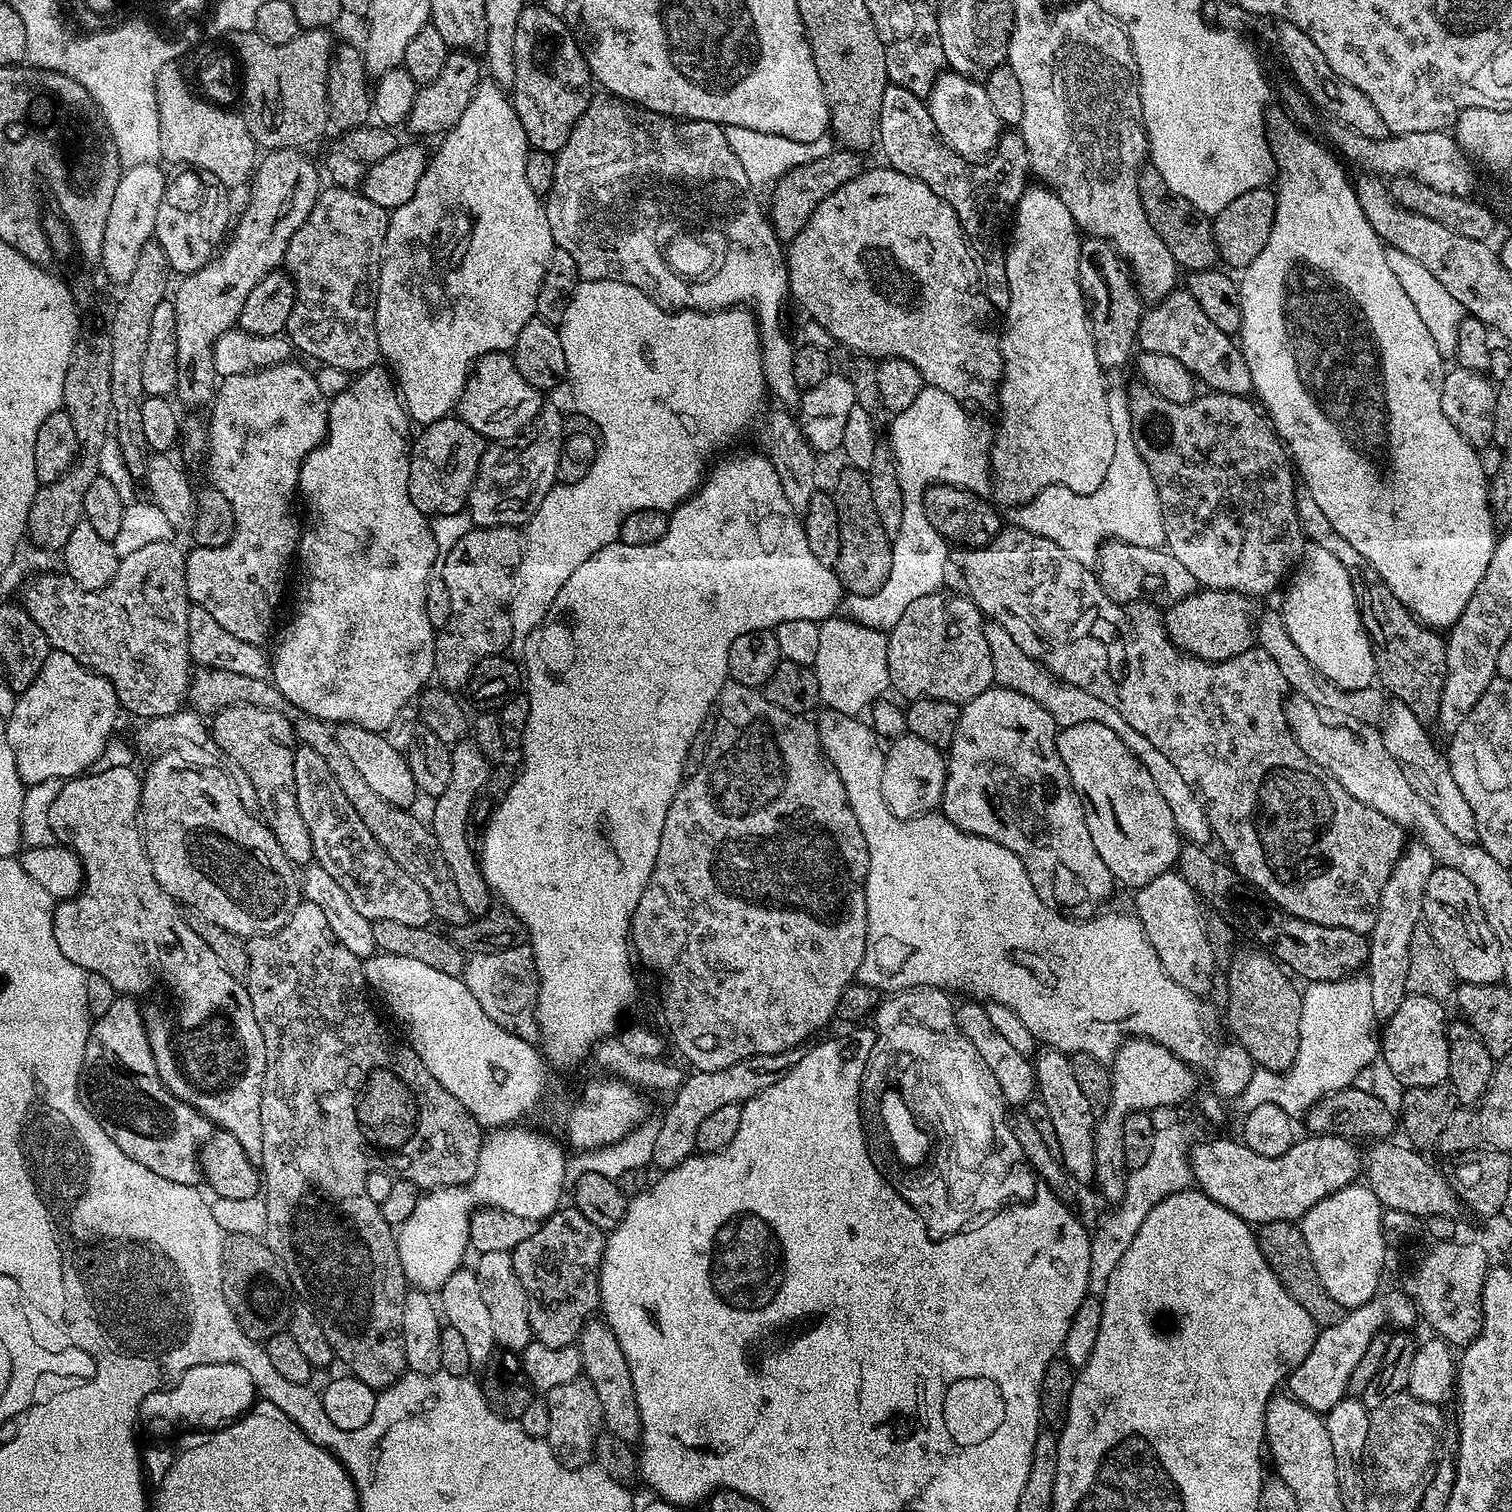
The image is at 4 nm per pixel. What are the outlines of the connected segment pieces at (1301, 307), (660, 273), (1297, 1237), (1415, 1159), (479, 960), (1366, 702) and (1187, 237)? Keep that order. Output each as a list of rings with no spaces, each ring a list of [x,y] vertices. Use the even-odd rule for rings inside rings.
[[[1283,107],[1267,109],[1264,130],[1276,163],[1276,213],[1270,238],[1266,238],[1266,244],[1262,246],[1254,262],[1243,269],[1241,276],[1244,277],[1239,277],[1238,280],[1242,316],[1238,343],[1246,366],[1250,368],[1252,392],[1262,405],[1272,427],[1276,429],[1276,435],[1284,441],[1298,469],[1303,487],[1307,488],[1314,502],[1318,502],[1318,507],[1322,514],[1326,514],[1332,529],[1342,534],[1342,538],[1346,538],[1346,542],[1350,542],[1350,546],[1354,546],[1354,550],[1358,550],[1358,554],[1362,554],[1362,558],[1370,562],[1370,566],[1380,575],[1381,582],[1392,591],[1394,598],[1398,598],[1398,602],[1402,602],[1402,606],[1421,624],[1437,630],[1451,629],[1458,622],[1462,610],[1466,610],[1466,602],[1470,602],[1474,590],[1478,590],[1478,582],[1482,582],[1496,549],[1498,525],[1488,502],[1489,473],[1484,473],[1478,449],[1466,442],[1466,438],[1462,438],[1462,434],[1454,430],[1454,422],[1450,422],[1450,418],[1442,414],[1445,357],[1438,354],[1438,346],[1434,346],[1434,338],[1430,338],[1422,317],[1418,315],[1418,310],[1414,310],[1414,302],[1410,302],[1406,290],[1402,290],[1398,278],[1386,263],[1388,248],[1374,226],[1370,226],[1366,214],[1362,214],[1362,206],[1358,206],[1356,185],[1350,176],[1348,180],[1348,172],[1343,168],[1345,165],[1341,157],[1327,143],[1319,144]]]
[[[596,94],[586,106],[582,118],[578,118],[566,146],[562,146],[562,150],[555,153],[555,157],[554,186],[546,197],[550,234],[553,245],[557,248],[565,248],[570,254],[570,258],[574,258],[576,269],[580,271],[580,279],[617,280],[623,284],[629,284],[645,292],[657,304],[667,305],[672,310],[717,312],[720,308],[747,306],[752,315],[756,317],[756,323],[760,329],[760,365],[764,371],[764,383],[767,391],[771,395],[773,392],[784,403],[781,405],[799,405],[802,389],[794,382],[794,366],[792,365],[797,345],[792,344],[787,330],[784,329],[784,299],[787,301],[790,296],[786,252],[782,247],[782,242],[776,237],[776,232],[771,226],[765,209],[764,212],[760,209],[760,204],[756,201],[755,194],[752,193],[755,192],[754,186],[746,178],[746,170],[742,170],[742,162],[738,162],[734,150],[730,148],[730,142],[726,138],[724,128],[714,122],[677,120],[675,116],[663,116],[657,112],[640,108],[637,104],[620,99],[619,96]],[[636,204],[640,204],[640,208],[644,208],[644,204],[648,204],[648,212],[640,212],[640,216],[636,216]],[[664,224],[672,224],[672,228],[676,228],[676,224],[692,224],[692,228],[700,228],[700,232],[696,232],[696,236],[704,236],[704,240],[708,240],[708,244],[716,244],[716,248],[712,248],[712,252],[716,252],[716,272],[712,272],[712,280],[708,280],[708,284],[692,284],[692,288],[688,288],[688,284],[684,284],[684,280],[672,280],[672,272],[668,272],[668,264],[664,264],[664,256],[660,256],[660,248],[656,248],[656,244],[664,244]]]
[[[1291,1220],[1282,1222],[1270,1222],[1261,1224],[1258,1228],[1260,1249],[1274,1274],[1282,1282],[1282,1286],[1310,1314],[1310,1318],[1316,1323],[1317,1329],[1334,1326],[1334,1322],[1342,1322],[1346,1309],[1338,1306],[1334,1298],[1330,1298],[1326,1286],[1322,1286],[1322,1278],[1318,1278],[1318,1270],[1314,1270],[1314,1262],[1310,1258],[1310,1250],[1306,1247],[1306,1238],[1302,1238],[1302,1230],[1299,1223]]]
[[[1376,1142],[1362,1156],[1362,1176],[1366,1186],[1380,1199],[1387,1210],[1402,1210],[1417,1218],[1434,1215],[1457,1215],[1458,1201],[1449,1177],[1444,1176],[1427,1160],[1423,1151],[1411,1146],[1388,1144],[1392,1142]]]
[[[521,946],[510,950],[477,952],[469,955],[464,965],[462,979],[470,994],[474,994],[478,1006],[482,1006],[486,1018],[490,1018],[490,1022],[498,1022],[502,1030],[523,1040],[539,1041],[540,1027],[536,1021],[536,999],[540,983],[531,947]]]
[[[1279,611],[1268,612],[1261,620],[1255,621],[1254,640],[1259,648],[1266,650],[1266,654],[1270,654],[1270,658],[1274,658],[1280,671],[1280,680],[1288,683],[1295,695],[1306,698],[1306,702],[1314,702],[1314,706],[1320,709],[1321,713],[1327,714],[1329,717],[1341,716],[1344,719],[1341,721],[1344,722],[1357,720],[1360,724],[1379,725],[1383,721],[1386,715],[1385,693],[1376,686],[1346,690],[1326,679],[1310,662],[1306,662],[1306,658],[1298,650],[1298,646],[1294,646],[1294,640],[1290,638],[1290,634],[1286,634],[1284,618]]]
[[[1141,167],[1138,174],[1138,198],[1142,202],[1142,210],[1146,212],[1146,218],[1150,218],[1150,226],[1154,226],[1158,238],[1162,238],[1162,242],[1166,242],[1166,250],[1170,250],[1170,254],[1176,259],[1176,263],[1181,269],[1197,272],[1213,267],[1217,263],[1216,243],[1212,241],[1212,229],[1209,221],[1197,212],[1194,206],[1190,206],[1190,202],[1186,202],[1186,198],[1175,196],[1162,182],[1162,174],[1158,174],[1156,168]]]

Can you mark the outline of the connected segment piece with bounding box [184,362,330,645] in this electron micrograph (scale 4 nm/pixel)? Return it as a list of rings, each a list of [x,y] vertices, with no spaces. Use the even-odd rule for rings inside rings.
[[[285,362],[283,364],[275,364],[269,368],[263,368],[257,372],[247,372],[246,374],[234,374],[233,376],[223,377],[219,381],[215,397],[210,405],[212,417],[206,420],[208,430],[208,447],[206,449],[206,461],[208,460],[208,476],[211,487],[218,489],[219,492],[226,497],[226,502],[230,502],[230,506],[234,510],[234,522],[236,529],[234,530],[234,538],[230,538],[230,542],[226,542],[226,546],[218,546],[217,548],[193,547],[193,552],[189,551],[184,557],[186,562],[186,588],[188,590],[189,601],[195,607],[207,610],[216,621],[218,626],[222,626],[222,630],[230,630],[230,634],[234,634],[234,638],[242,638],[242,642],[250,642],[251,644],[263,645],[264,639],[272,632],[272,623],[276,620],[276,607],[280,604],[280,599],[284,596],[284,587],[288,584],[288,567],[293,567],[294,557],[298,552],[300,543],[300,533],[302,531],[301,517],[296,517],[296,512],[292,509],[292,503],[297,503],[298,489],[300,486],[300,471],[304,459],[313,452],[320,443],[326,438],[328,433],[328,406],[329,397],[324,395],[324,391],[320,388],[320,381],[315,371],[311,372],[308,368],[303,368],[297,362]]]

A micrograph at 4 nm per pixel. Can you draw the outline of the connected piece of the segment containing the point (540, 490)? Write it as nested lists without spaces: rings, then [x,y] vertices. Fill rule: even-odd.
[[[545,406],[514,439],[489,443],[480,459],[476,482],[466,505],[473,525],[478,528],[527,525],[538,506],[542,506],[542,498],[558,483],[556,475],[565,435],[563,414]]]

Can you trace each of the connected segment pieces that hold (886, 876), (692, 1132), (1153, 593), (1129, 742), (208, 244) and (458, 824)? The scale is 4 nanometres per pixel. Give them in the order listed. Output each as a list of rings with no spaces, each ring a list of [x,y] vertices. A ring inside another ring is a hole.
[[[827,710],[821,711],[818,727],[820,730],[820,744],[824,748],[824,755],[830,767],[836,771],[838,778],[842,778],[842,786],[846,786],[848,804],[854,810],[858,826],[866,840],[868,847],[868,873],[864,883],[866,894],[866,914],[868,915],[868,937],[866,950],[862,962],[856,971],[859,983],[877,988],[882,994],[906,992],[909,988],[941,988],[949,994],[965,992],[965,997],[975,998],[980,1002],[991,1002],[1010,1006],[1022,1018],[1026,1030],[1041,1045],[1055,1048],[1065,1054],[1085,1052],[1094,1058],[1108,1062],[1116,1055],[1120,1045],[1126,1038],[1147,1038],[1156,1044],[1166,1046],[1178,1059],[1189,1066],[1197,1066],[1204,1060],[1208,1052],[1208,1024],[1204,1021],[1204,1008],[1200,1005],[1201,997],[1195,992],[1186,990],[1162,966],[1154,946],[1150,946],[1150,938],[1146,938],[1146,930],[1142,922],[1131,911],[1104,912],[1087,918],[1073,918],[1065,916],[1050,908],[1042,898],[1038,898],[1038,890],[1034,890],[1034,882],[1030,882],[1030,874],[1026,874],[1026,866],[1022,866],[1020,859],[1006,846],[998,846],[998,842],[990,842],[990,838],[975,836],[964,832],[954,822],[950,822],[939,811],[925,812],[922,816],[915,816],[909,820],[898,818],[890,814],[890,806],[886,806],[886,798],[882,798],[882,766],[884,765],[885,749],[878,739],[876,732],[863,719],[838,714]]]
[[[803,1043],[797,1048],[782,1050],[777,1056],[751,1056],[749,1060],[734,1062],[734,1066],[726,1066],[722,1070],[693,1071],[685,1075],[684,1084],[671,1097],[672,1105],[665,1110],[660,1122],[658,1121],[651,1163],[660,1170],[678,1166],[687,1156],[696,1152],[698,1126],[702,1126],[706,1114],[714,1114],[714,1110],[721,1106],[730,1106],[762,1094],[762,1090],[774,1086],[774,1082],[778,1082],[790,1069],[798,1066],[798,1062],[806,1058],[808,1050],[809,1045]]]
[[[1111,539],[1101,544],[1098,579],[1104,593],[1119,604],[1133,604],[1141,598],[1157,606],[1177,604],[1198,588],[1194,574],[1172,552],[1163,547],[1134,546],[1125,540]]]
[[[991,622],[985,623],[984,633],[986,646],[990,646],[990,658],[994,662],[994,681],[999,687],[1018,690],[1018,694],[1026,694],[1026,698],[1034,698],[1034,702],[1038,702],[1038,706],[1042,706],[1042,710],[1046,710],[1046,714],[1054,718],[1057,729],[1078,726],[1078,722],[1094,722],[1095,720],[1102,722],[1102,726],[1110,726],[1110,730],[1114,730],[1114,734],[1118,734],[1118,738],[1122,738],[1124,745],[1139,758],[1142,766],[1150,770],[1150,778],[1154,778],[1154,786],[1158,786],[1158,791],[1162,794],[1166,806],[1170,806],[1170,814],[1174,814],[1176,829],[1180,831],[1181,837],[1185,841],[1201,846],[1207,845],[1209,843],[1207,840],[1213,839],[1212,827],[1204,812],[1203,800],[1196,795],[1190,782],[1182,778],[1181,772],[1174,767],[1174,762],[1170,762],[1170,758],[1166,758],[1166,754],[1162,754],[1158,746],[1151,744],[1150,738],[1138,734],[1138,730],[1134,730],[1134,726],[1130,726],[1130,722],[1126,722],[1126,718],[1122,718],[1118,710],[1106,706],[1102,698],[1094,698],[1094,694],[1086,694],[1086,690],[1078,686],[1061,682],[1043,664],[1024,653],[1018,647],[1018,642],[1014,642],[1014,638],[1010,638],[1010,634],[1006,634],[1002,626]]]
[[[199,170],[177,172],[180,173],[173,180],[171,177],[165,183],[162,206],[158,206],[154,240],[162,246],[169,269],[173,273],[187,274],[206,267],[208,261],[213,259],[214,253],[221,247],[230,228],[230,220],[228,224],[230,192],[222,182],[218,182],[218,178],[214,178],[214,174],[209,172]]]
[[[465,738],[451,745],[452,761],[450,762],[450,786],[442,790],[442,794],[435,797],[432,808],[430,827],[434,838],[437,839],[438,849],[446,860],[453,875],[455,885],[458,886],[459,897],[465,903],[466,910],[476,918],[489,915],[494,904],[492,887],[486,882],[484,871],[480,868],[480,861],[474,855],[474,844],[468,841],[468,826],[472,815],[473,804],[479,799],[487,786],[490,761],[478,750],[478,746]],[[493,900],[493,901],[492,901]]]

